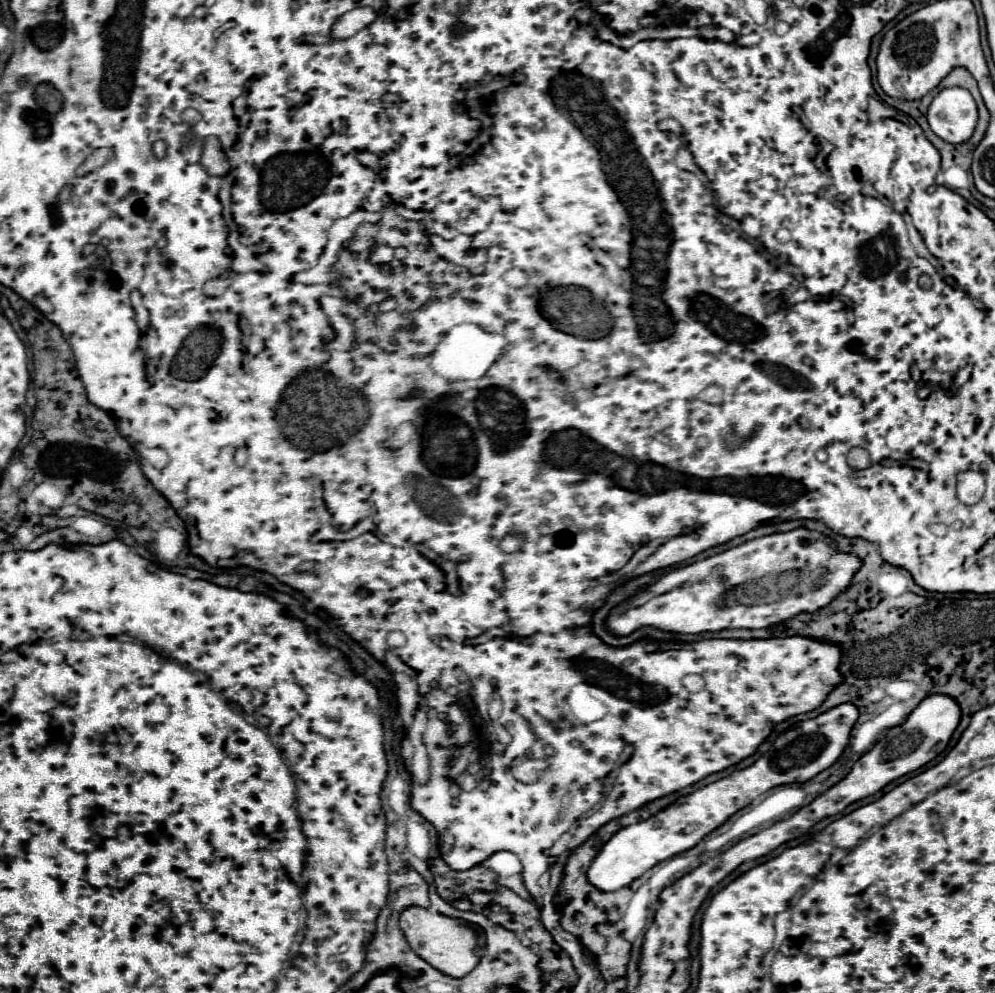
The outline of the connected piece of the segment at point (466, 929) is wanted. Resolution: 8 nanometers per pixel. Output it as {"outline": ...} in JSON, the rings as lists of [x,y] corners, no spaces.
{"outline":[[[413,905],[413,907],[403,909],[399,915],[399,927],[401,927],[403,935],[407,937],[407,941],[411,943],[411,949],[419,957],[427,959],[427,963],[431,963],[433,967],[437,967],[439,971],[443,971],[445,975],[451,975],[451,977],[465,977],[467,973],[471,973],[481,959],[481,955],[477,955],[477,951],[485,949],[483,931],[473,929],[471,925],[463,923],[461,919],[439,915],[437,911],[431,911],[425,907]]]}

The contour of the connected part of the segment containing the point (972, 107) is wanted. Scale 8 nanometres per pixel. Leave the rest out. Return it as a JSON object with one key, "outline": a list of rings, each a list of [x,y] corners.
{"outline":[[[963,87],[943,89],[927,111],[927,121],[935,135],[947,143],[965,143],[977,127],[977,105],[971,93]]]}

